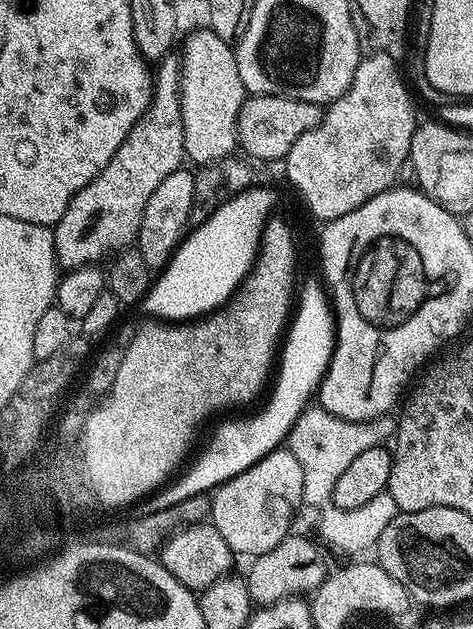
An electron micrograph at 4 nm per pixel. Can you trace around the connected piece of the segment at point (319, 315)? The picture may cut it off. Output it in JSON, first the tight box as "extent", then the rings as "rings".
{"extent":[146,280,335,513],"rings":[[[319,280],[307,282],[304,286],[302,283],[297,294],[297,305],[294,307],[293,317],[290,319],[289,329],[277,358],[277,373],[270,387],[271,395],[270,390],[266,395],[267,403],[248,418],[235,418],[232,422],[221,423],[216,428],[211,443],[196,456],[195,463],[191,467],[188,465],[174,481],[146,499],[146,513],[155,513],[189,501],[191,497],[206,495],[233,476],[245,472],[245,468],[260,462],[269,452],[280,449],[288,441],[288,434],[295,426],[296,420],[316,397],[319,383],[323,381],[334,350],[335,316],[328,291]]]}

